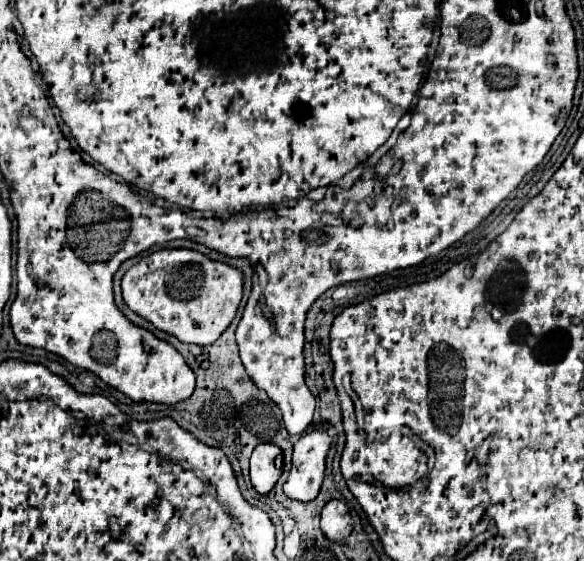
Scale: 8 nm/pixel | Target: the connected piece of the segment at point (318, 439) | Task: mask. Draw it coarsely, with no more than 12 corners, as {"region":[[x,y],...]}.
{"region":[[325,430],[299,438],[289,498],[309,502],[319,494],[331,442]]}

